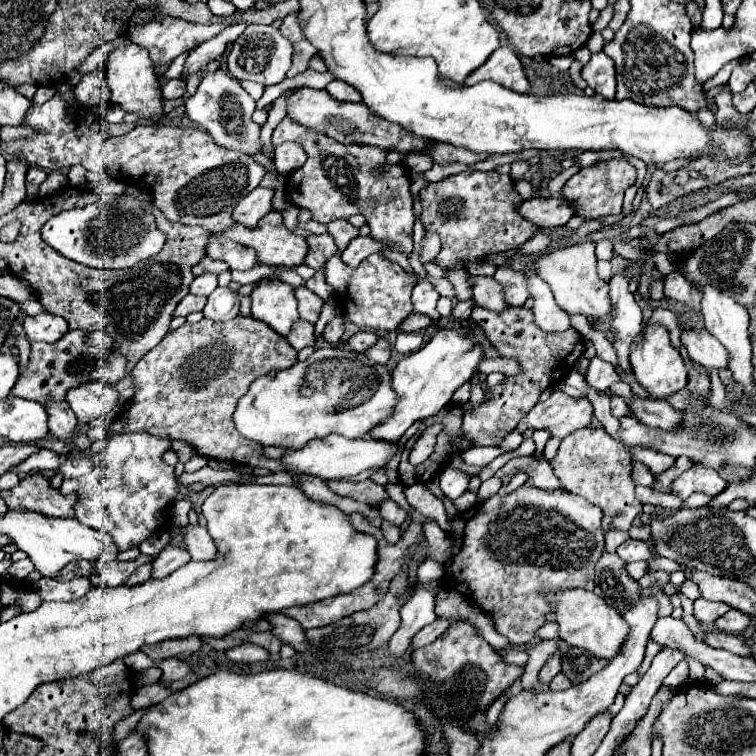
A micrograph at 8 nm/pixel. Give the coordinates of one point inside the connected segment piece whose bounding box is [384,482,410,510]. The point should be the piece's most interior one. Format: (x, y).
(396, 491)

